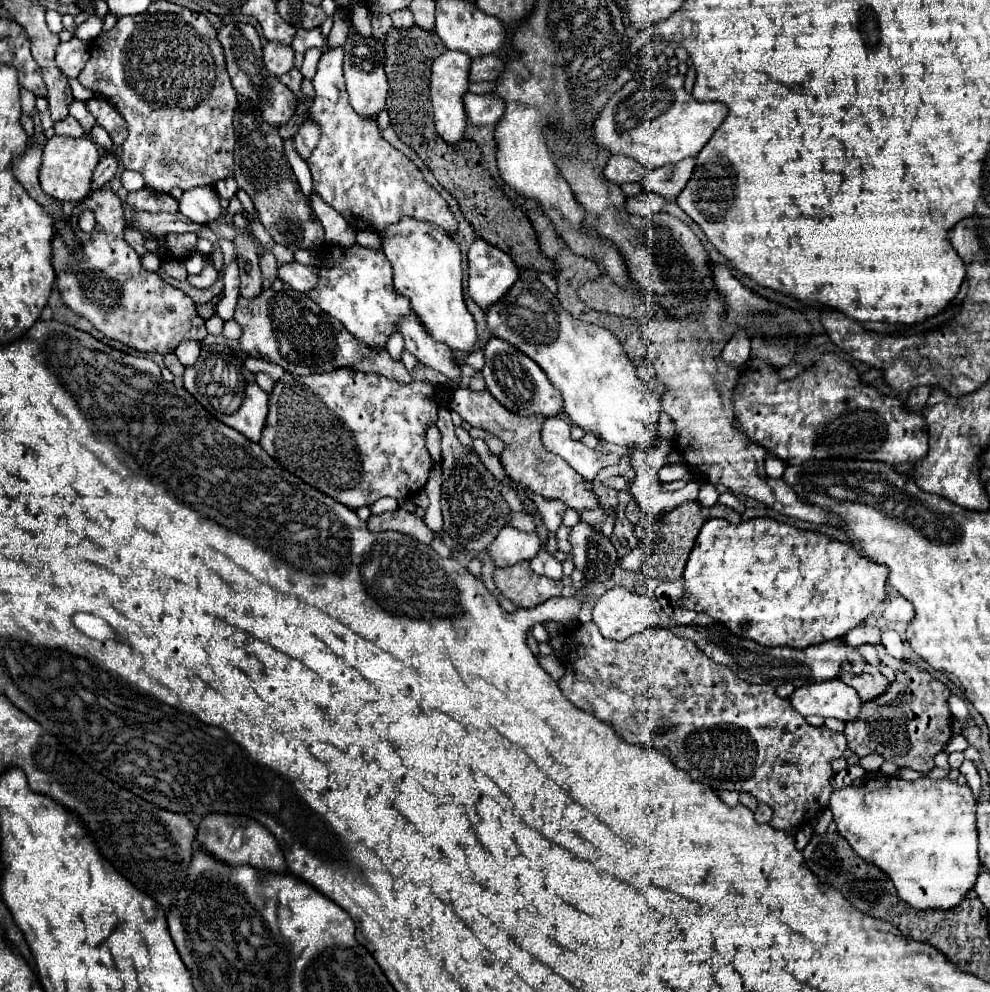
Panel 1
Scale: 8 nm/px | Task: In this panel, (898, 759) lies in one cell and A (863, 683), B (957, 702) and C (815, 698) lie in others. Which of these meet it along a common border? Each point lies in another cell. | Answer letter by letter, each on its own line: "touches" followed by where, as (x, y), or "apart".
A: touches (878, 696)
B: touches (948, 705)
C: touches (858, 716)

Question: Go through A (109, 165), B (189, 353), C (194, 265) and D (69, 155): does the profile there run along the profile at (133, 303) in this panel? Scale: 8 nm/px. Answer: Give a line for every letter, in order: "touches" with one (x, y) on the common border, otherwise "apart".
A: touches (99, 189)
B: touches (186, 340)
C: apart
D: touches (85, 197)

